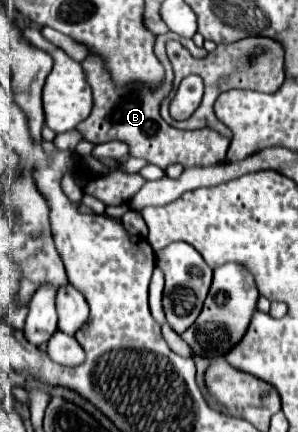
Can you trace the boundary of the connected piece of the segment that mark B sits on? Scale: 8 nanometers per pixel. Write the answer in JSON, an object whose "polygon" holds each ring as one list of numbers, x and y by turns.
{"polygon":[[172,31,156,37,154,53,156,53,158,61,162,63,162,67,166,69,166,75,160,81,160,85,154,87,154,89,150,89,150,91,148,91,146,85,140,85,140,83,116,85,116,81,112,79,110,71,106,69,106,59,102,59,100,55,88,55,82,61,82,65,84,65,88,83,90,83,92,93,94,93,94,109,92,109,90,117,86,121,82,121,80,127,76,127,76,129,80,131,80,135,86,141,90,141,94,145,118,139,118,141,122,141,122,143,128,145,128,155,130,157,140,157,146,163,154,163,154,165,158,165,162,169,166,169,170,163,180,163,182,167,222,163,226,159,226,151,230,147,230,139,228,137,224,137,218,131,208,129,208,127,206,129,198,129,198,131,180,131,180,129,174,129,158,113,158,99,162,99,162,93,166,93,170,89,170,85,172,85,170,81,174,79,170,61,168,61,166,51,164,51,164,43,168,39,176,39,180,43,194,45,192,39,180,37,180,35,172,33]]}

